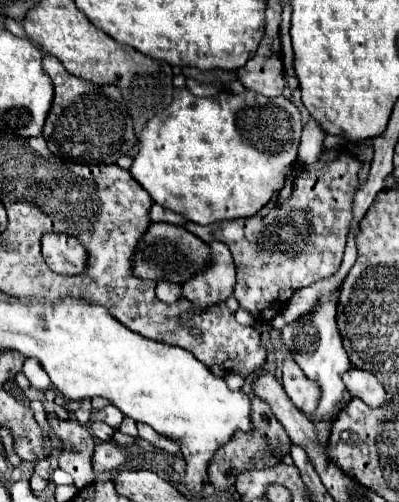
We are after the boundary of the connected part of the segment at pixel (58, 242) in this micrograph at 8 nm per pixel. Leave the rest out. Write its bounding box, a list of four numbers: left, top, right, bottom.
[42,232,86,274]

